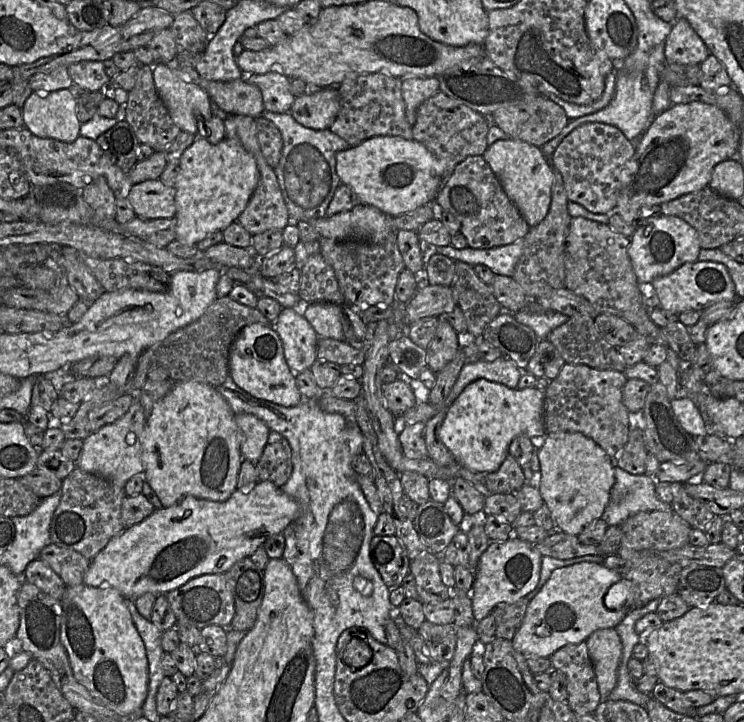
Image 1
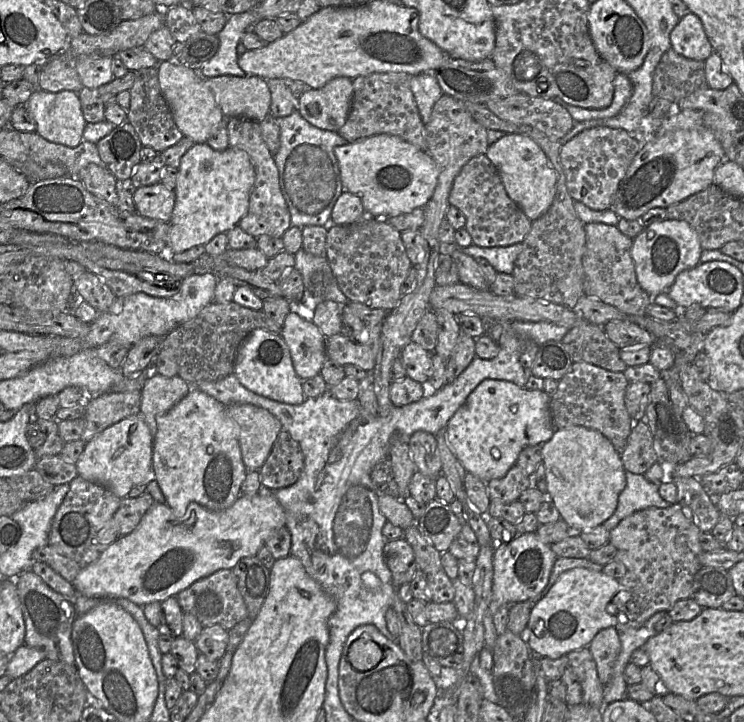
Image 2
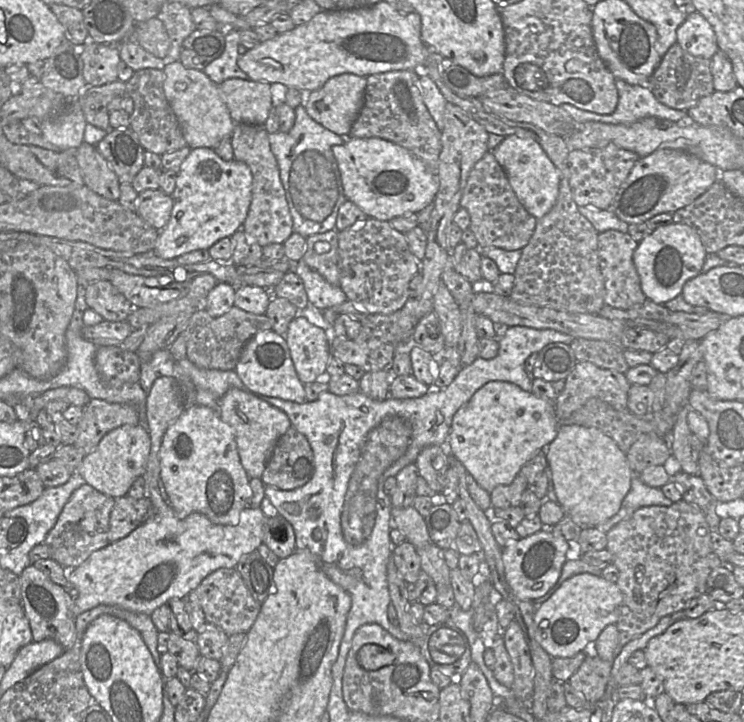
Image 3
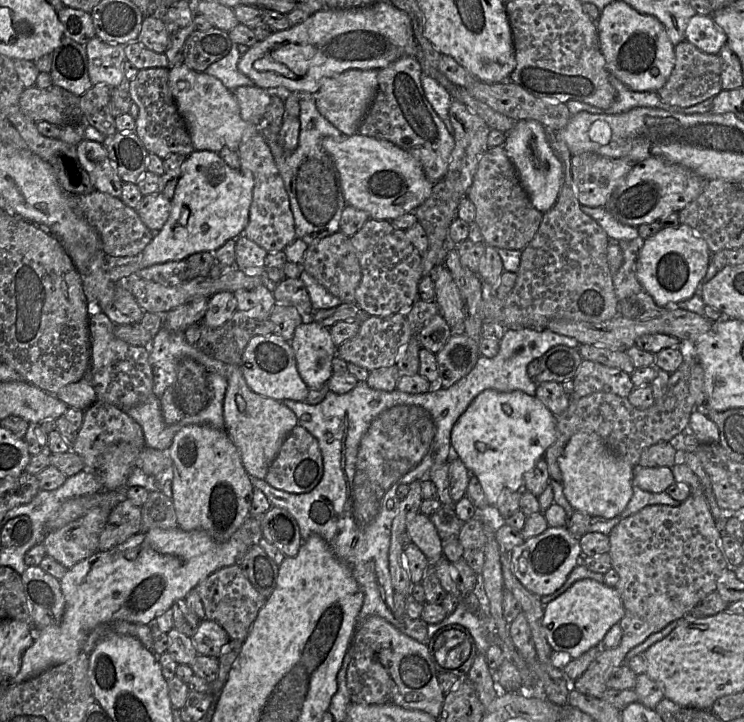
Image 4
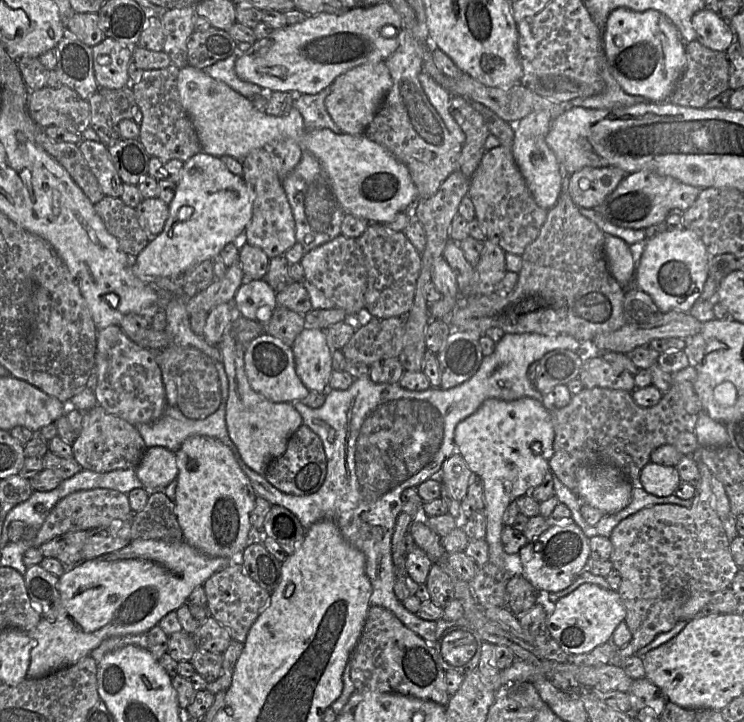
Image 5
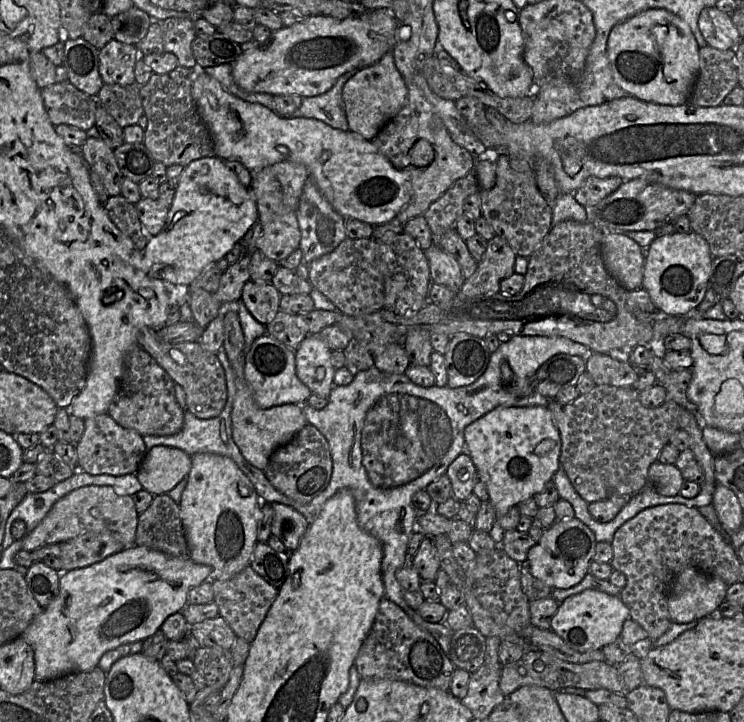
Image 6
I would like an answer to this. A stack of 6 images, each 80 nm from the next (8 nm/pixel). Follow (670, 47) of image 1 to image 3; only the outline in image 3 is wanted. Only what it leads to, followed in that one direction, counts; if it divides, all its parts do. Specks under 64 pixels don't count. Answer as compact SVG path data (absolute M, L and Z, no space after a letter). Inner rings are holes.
M698 12L691 13L676 31L678 45L695 57L711 59L719 50L716 34Z

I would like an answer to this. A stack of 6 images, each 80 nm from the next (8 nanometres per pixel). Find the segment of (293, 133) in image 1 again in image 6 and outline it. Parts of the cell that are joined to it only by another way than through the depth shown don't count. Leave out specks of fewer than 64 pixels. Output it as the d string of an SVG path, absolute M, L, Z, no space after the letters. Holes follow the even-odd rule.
M349 71L341 75L327 92L313 97L303 97L302 103L296 111L288 115L279 116L284 119L294 117L314 118L328 124L332 128L343 131L348 130L342 90L345 83L355 72ZM308 177L304 184L296 210L296 217L301 232L300 249L303 254L302 263L306 265L332 252L347 238L345 218L333 209L310 177Z

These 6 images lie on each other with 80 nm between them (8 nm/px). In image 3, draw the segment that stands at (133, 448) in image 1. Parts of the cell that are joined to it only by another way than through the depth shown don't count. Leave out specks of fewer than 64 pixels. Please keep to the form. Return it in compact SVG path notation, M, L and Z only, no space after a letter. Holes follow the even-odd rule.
M123 425L107 433L97 448L84 456L78 473L98 491L113 498L123 497L135 480L144 475L150 451L150 435L143 425Z

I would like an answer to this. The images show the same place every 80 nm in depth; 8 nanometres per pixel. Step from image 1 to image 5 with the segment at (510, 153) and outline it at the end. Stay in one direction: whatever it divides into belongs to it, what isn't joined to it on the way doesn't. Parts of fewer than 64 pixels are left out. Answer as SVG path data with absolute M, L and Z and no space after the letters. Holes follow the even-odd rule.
M543 110L531 112L514 125L514 141L511 148L514 161L533 199L539 207L545 210L549 210L556 204L563 191L560 164L545 141L551 123L552 119L548 112Z

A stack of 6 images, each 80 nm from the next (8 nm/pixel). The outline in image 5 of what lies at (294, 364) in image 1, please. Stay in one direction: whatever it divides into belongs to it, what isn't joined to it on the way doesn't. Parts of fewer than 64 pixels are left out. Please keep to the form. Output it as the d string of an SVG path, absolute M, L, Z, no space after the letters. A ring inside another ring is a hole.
M304 328L296 337L292 350L295 370L309 391L327 393L333 372L332 349L325 331Z

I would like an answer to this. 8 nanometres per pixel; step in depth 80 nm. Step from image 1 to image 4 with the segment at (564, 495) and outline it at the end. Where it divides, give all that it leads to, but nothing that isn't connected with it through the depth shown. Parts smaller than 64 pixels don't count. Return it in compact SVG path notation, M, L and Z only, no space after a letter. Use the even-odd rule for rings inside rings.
M578 432L566 444L558 460L563 493L574 510L592 518L611 519L619 515L633 495L635 468L615 455L594 432Z

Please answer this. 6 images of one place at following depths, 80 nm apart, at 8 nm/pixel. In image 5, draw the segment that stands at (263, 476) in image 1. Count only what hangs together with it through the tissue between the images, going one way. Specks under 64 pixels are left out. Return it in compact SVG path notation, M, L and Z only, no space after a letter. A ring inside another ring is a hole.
M302 424L289 438L285 451L269 464L265 477L280 491L307 496L317 492L323 485L327 473L327 458L320 437L307 425Z

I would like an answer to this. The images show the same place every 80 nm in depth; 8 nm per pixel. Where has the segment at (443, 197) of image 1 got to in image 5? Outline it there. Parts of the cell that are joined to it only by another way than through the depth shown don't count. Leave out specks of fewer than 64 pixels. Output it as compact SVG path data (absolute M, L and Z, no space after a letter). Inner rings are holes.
M498 146L485 151L470 180L467 196L472 200L477 219L486 239L493 241L506 253L521 256L525 248L539 235L547 211L533 199L511 151Z

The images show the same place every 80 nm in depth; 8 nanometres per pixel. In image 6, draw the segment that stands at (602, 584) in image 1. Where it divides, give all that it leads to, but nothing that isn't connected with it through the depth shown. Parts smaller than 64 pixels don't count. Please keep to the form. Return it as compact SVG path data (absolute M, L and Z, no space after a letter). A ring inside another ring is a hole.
M587 589L566 598L559 604L551 620L551 628L569 647L579 652L602 649L621 634L630 611L619 596L594 589Z

